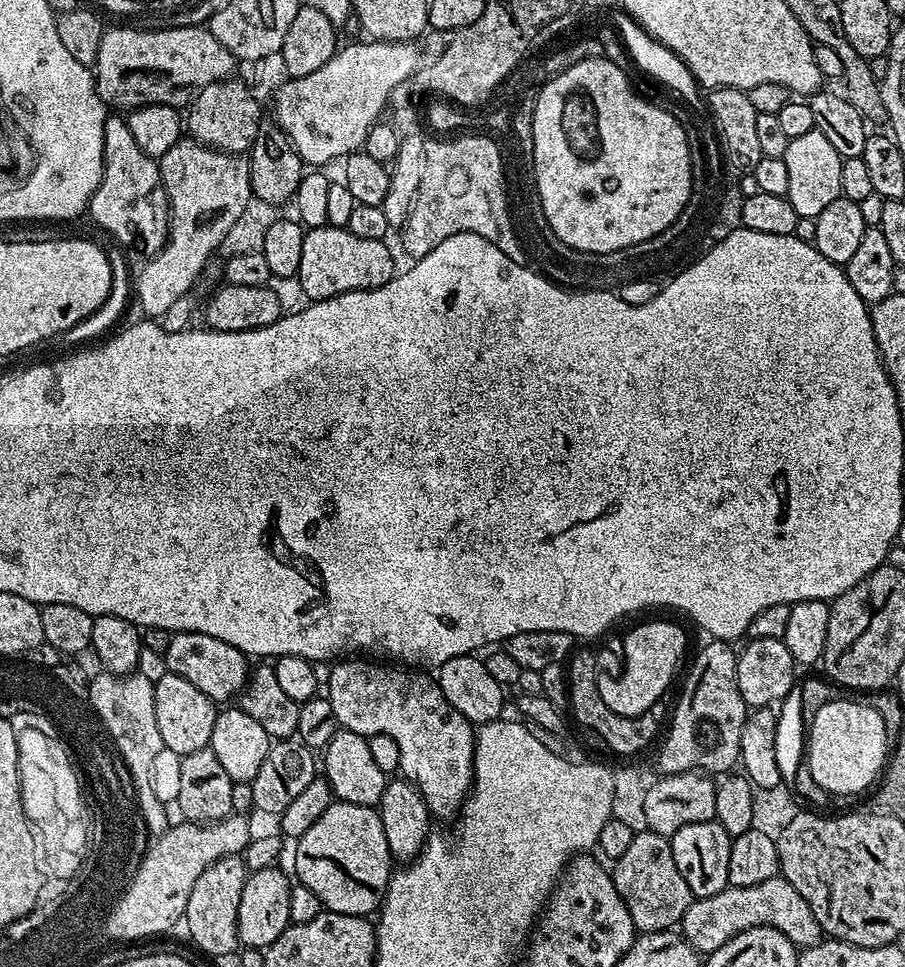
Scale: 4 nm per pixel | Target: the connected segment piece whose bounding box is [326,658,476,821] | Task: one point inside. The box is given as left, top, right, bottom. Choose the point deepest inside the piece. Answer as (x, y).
(436, 744)

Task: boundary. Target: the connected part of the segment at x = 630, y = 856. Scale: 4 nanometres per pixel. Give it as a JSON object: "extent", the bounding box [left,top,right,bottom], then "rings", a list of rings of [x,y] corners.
{"extent":[611,831,694,933],"rings":[[[637,831],[622,858],[614,861],[611,873],[618,894],[622,894],[622,902],[626,902],[626,910],[630,910],[637,933],[675,929],[692,905],[694,897],[690,886],[686,886],[686,878],[682,878],[682,873],[674,863],[672,841],[657,832]]]}

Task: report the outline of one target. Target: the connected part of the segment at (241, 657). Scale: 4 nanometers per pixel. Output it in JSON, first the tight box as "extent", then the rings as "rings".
{"extent":[163,632,250,702],"rings":[[[177,632],[173,635],[170,646],[164,651],[163,666],[167,671],[178,674],[178,678],[186,678],[186,682],[198,686],[206,698],[214,702],[239,697],[248,680],[250,671],[249,657],[242,650],[230,646],[230,642],[221,642],[218,638],[210,638],[210,634],[197,632]]]}

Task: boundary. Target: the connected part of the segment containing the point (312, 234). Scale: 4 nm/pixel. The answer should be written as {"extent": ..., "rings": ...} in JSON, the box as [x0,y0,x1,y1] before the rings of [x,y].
{"extent":[296,228,398,302],"rings":[[[309,228],[304,233],[302,262],[296,271],[300,288],[309,296],[309,301],[315,302],[334,298],[338,294],[369,292],[386,286],[398,272],[388,246],[383,240],[357,238],[347,228]]]}

